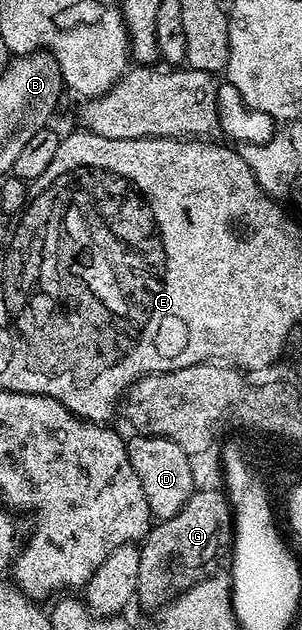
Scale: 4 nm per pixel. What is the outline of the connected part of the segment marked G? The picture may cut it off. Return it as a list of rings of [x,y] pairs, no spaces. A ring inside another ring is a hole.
[[[195,489],[194,494],[184,504],[184,508],[171,518],[161,519],[151,525],[150,533],[140,543],[140,576],[138,577],[137,601],[146,606],[162,608],[183,590],[192,588],[196,583],[203,582],[210,575],[219,573],[222,557],[232,550],[232,535],[234,533],[234,515],[230,499],[221,489]]]

